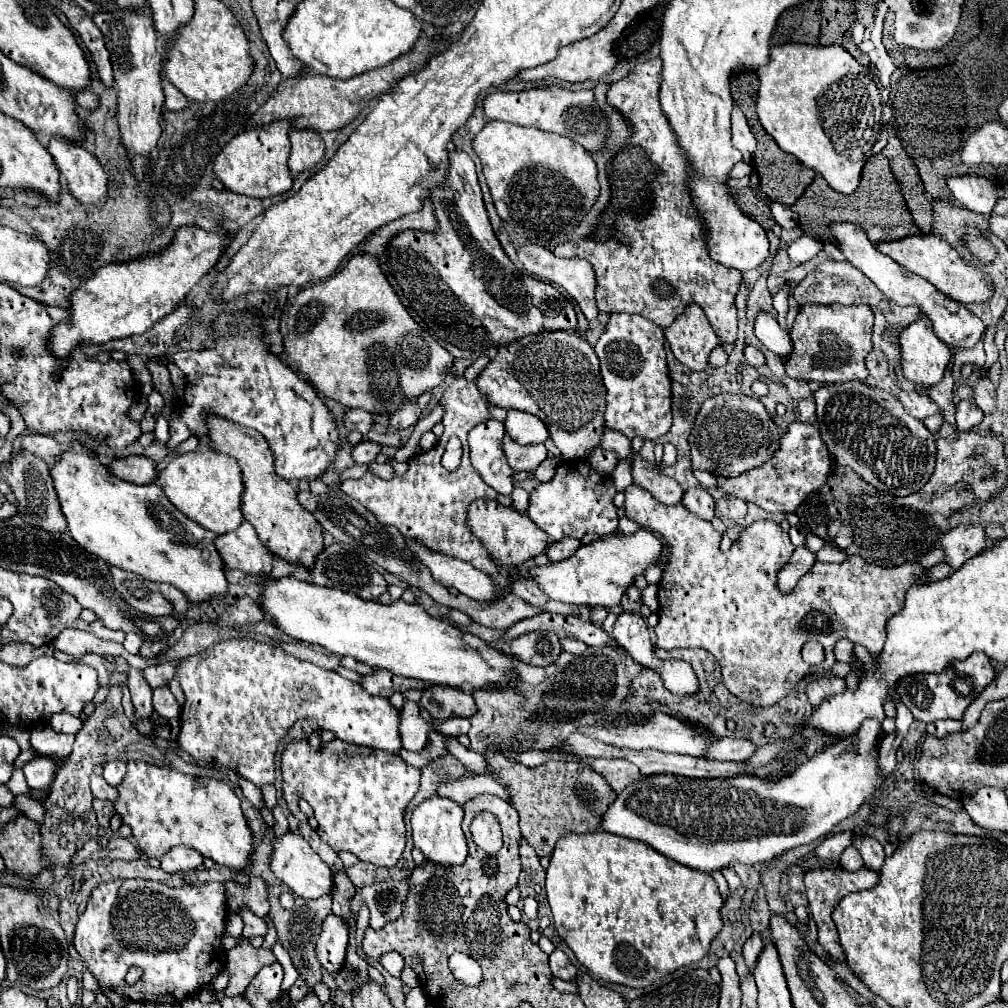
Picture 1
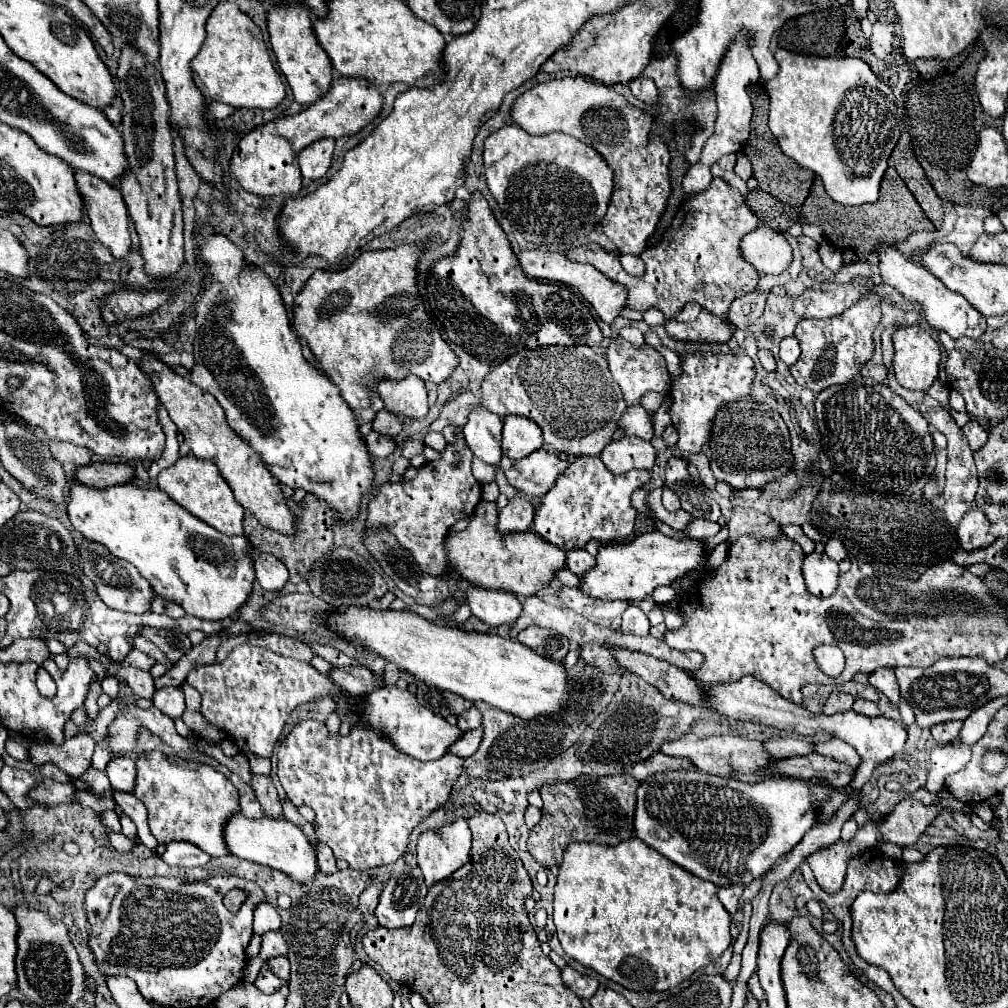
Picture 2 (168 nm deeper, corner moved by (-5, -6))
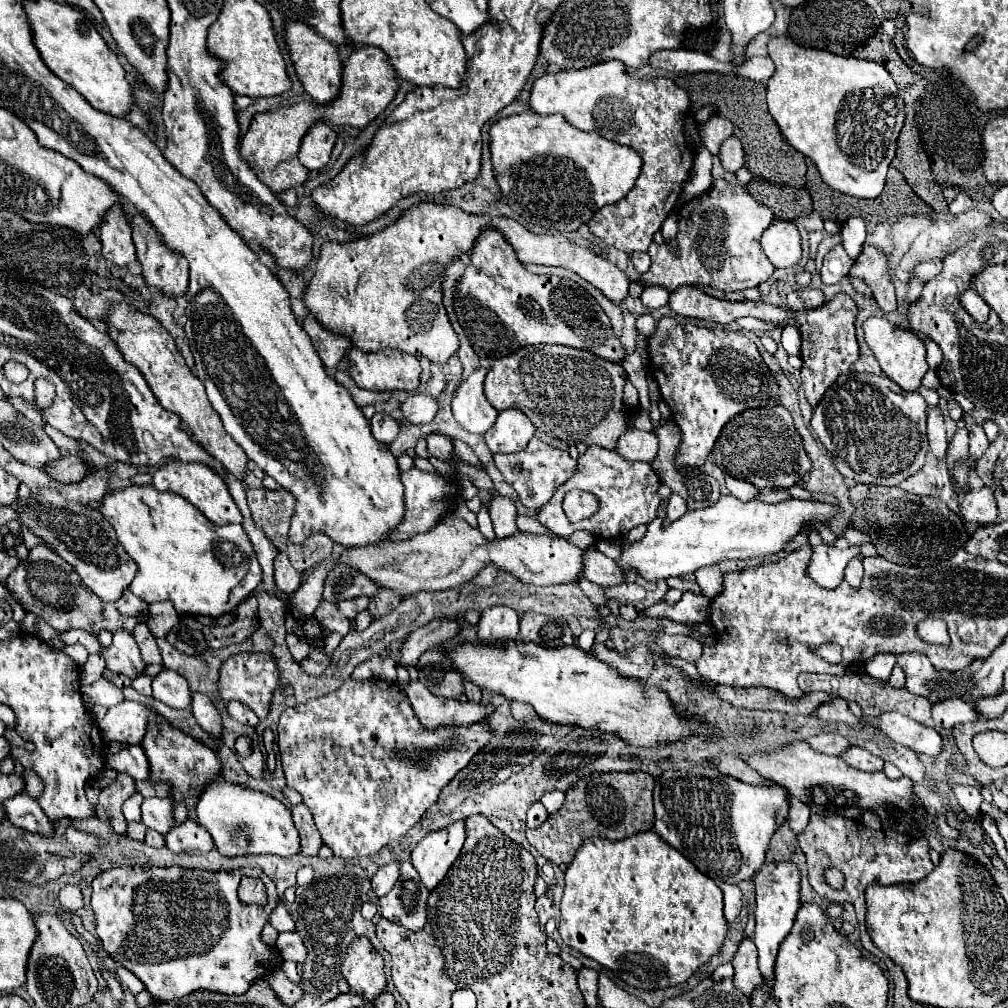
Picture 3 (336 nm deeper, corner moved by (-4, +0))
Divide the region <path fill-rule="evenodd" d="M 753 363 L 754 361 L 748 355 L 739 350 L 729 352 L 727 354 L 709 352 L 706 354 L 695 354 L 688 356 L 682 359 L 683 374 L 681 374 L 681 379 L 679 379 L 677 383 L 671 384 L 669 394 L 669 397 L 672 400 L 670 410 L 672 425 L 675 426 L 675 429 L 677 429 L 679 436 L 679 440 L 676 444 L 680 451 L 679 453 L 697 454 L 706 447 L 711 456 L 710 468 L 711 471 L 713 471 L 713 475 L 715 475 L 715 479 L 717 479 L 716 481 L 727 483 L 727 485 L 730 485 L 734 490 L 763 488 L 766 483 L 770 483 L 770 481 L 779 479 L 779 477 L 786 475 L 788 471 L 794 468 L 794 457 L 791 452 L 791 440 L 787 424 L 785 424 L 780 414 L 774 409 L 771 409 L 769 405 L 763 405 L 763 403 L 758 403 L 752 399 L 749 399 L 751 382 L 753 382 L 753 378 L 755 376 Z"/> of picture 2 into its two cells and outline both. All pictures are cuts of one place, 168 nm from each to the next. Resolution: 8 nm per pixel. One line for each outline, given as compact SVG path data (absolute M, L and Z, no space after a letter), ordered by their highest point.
M742 351L729 353L695 354L682 359L683 374L677 383L671 384L669 397L672 400L670 415L678 433L676 446L681 454L697 454L705 449L718 409L730 401L749 398L750 386L755 376L754 361Z
M744 398L721 406L705 444L716 481L727 483L734 490L759 489L786 475L794 468L789 434L780 414L767 404Z

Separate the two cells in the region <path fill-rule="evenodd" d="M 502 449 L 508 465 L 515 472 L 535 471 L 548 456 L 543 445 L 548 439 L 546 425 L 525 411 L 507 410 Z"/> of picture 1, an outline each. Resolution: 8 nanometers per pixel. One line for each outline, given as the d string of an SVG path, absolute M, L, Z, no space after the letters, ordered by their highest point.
M507 410L504 421L505 434L520 445L544 444L548 439L546 425L535 415L525 411Z
M508 434L503 438L502 449L508 465L515 472L535 471L548 456L546 447L542 443L520 445L512 440Z

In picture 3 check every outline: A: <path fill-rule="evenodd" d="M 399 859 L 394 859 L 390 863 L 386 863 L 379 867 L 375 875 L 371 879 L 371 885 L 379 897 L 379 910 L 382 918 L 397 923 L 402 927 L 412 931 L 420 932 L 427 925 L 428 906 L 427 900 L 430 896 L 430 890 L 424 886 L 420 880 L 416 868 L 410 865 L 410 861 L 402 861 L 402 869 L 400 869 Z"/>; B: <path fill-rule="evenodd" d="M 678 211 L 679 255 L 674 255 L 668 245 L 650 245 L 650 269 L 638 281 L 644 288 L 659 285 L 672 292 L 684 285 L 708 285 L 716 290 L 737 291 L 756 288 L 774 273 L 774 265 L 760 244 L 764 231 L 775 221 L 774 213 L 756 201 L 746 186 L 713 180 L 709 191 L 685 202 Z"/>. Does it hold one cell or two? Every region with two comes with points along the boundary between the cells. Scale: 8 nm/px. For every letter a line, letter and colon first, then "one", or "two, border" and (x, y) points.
A: two, border (400, 869), (399, 875), (391, 888), (379, 898)
B: one

